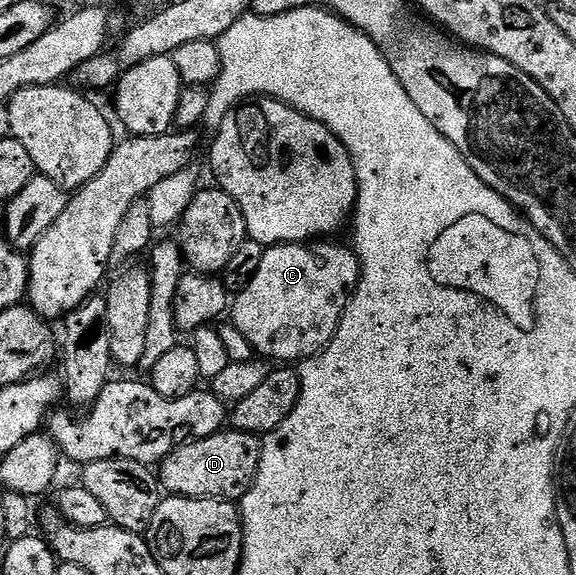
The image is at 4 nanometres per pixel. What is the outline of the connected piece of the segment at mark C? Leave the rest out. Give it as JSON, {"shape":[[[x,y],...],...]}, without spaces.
{"shape":[[[323,239],[314,246],[315,253],[303,243],[294,245],[272,245],[264,248],[263,258],[261,259],[261,267],[257,267],[257,275],[253,275],[253,279],[247,284],[244,289],[234,294],[233,300],[229,305],[229,321],[237,327],[237,331],[241,331],[241,335],[245,335],[245,339],[249,339],[249,343],[254,347],[256,354],[260,358],[270,359],[275,363],[302,363],[316,357],[322,349],[327,348],[327,344],[333,339],[333,335],[337,331],[337,327],[341,323],[341,315],[345,311],[347,302],[351,299],[351,294],[354,293],[357,283],[359,282],[359,257],[355,254],[354,248],[350,244],[338,245],[335,239]]]}

